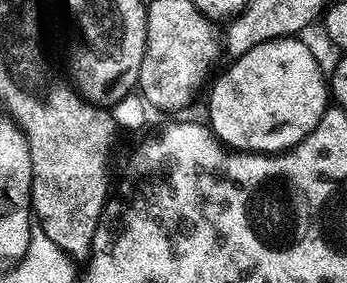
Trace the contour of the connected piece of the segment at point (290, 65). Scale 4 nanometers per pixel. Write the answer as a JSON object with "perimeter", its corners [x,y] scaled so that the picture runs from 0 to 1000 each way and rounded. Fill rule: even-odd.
{"perimeter":[[[859,127],[847,131],[801,131],[784,145],[767,145],[761,159],[732,159],[715,187],[686,191],[677,219],[669,223],[666,244],[654,244],[643,258],[643,272],[622,269],[614,297],[605,304],[608,346],[597,357],[597,413],[594,424],[614,445],[614,466],[634,498],[657,523],[680,534],[755,534],[761,541],[801,541],[818,527],[841,527],[853,498],[873,488],[873,473],[890,466],[899,442],[919,431],[919,410],[948,378],[948,286],[939,269],[919,272],[919,230],[908,216],[896,216],[896,173],[885,159],[862,148]]]}

